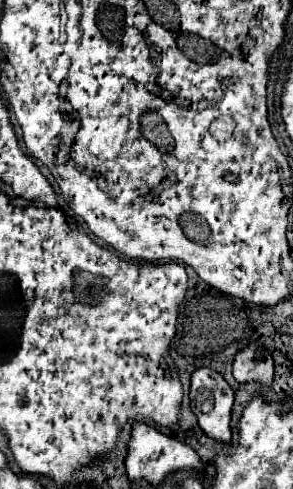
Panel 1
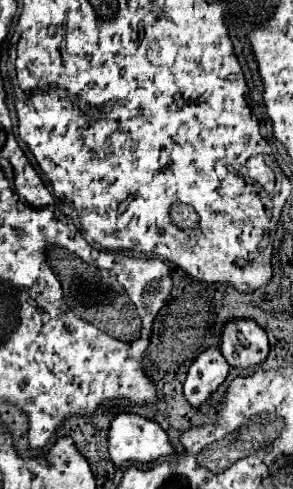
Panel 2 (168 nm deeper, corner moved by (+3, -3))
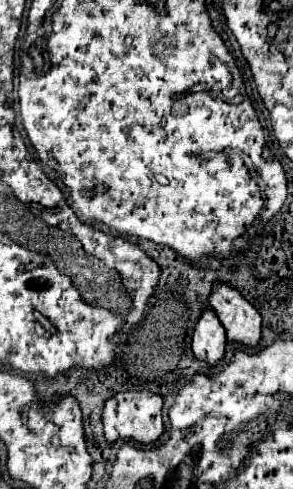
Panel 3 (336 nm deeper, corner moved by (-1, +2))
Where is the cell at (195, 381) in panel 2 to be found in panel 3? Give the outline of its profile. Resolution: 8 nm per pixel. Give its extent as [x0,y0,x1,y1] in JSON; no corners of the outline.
[192,310,226,366]

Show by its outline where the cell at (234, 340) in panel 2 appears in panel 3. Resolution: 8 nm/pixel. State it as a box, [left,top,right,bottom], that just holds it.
[210,284,262,348]

